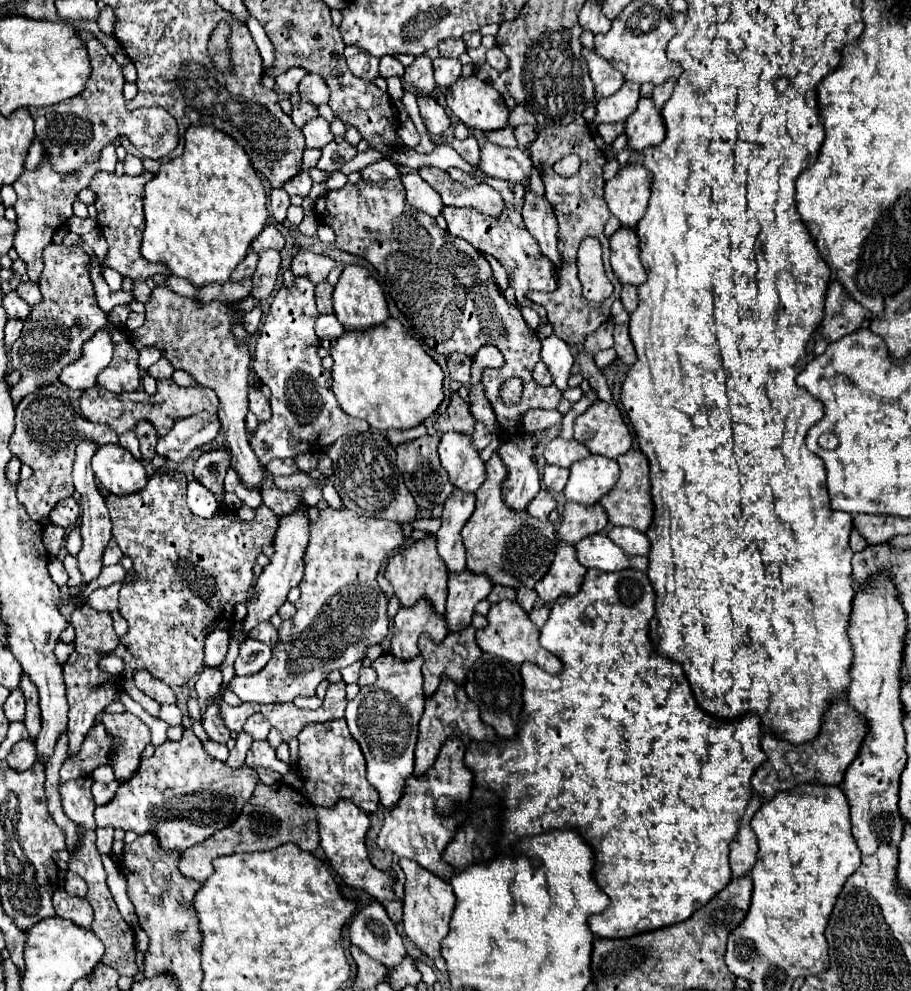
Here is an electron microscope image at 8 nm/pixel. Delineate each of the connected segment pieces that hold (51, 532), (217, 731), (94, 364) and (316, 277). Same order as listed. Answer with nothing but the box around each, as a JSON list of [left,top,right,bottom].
[[43,524,65,556],[203,696,229,744],[59,330,113,390],[291,252,335,284]]

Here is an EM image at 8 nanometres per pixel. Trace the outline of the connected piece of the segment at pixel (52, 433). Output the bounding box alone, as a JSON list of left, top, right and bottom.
[9,384,119,522]

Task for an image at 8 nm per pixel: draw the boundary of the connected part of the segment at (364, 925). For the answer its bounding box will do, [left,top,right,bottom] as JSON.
[349,902,405,968]

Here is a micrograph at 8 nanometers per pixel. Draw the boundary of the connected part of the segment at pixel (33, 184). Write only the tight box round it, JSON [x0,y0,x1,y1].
[13,144,117,282]

